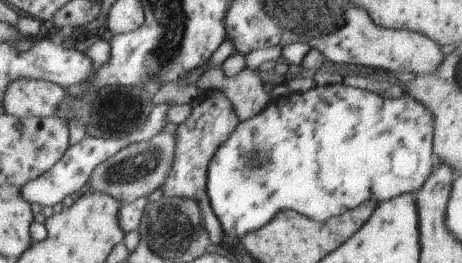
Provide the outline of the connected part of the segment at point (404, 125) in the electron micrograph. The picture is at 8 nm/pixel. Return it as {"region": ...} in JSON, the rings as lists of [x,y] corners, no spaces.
{"region":[[[314,85],[302,93],[291,92],[288,96],[270,100],[257,115],[249,118],[246,122],[239,122],[226,142],[218,147],[207,170],[207,193],[211,207],[220,221],[223,232],[226,232],[230,238],[236,238],[236,236],[242,238],[246,233],[262,228],[274,218],[276,213],[284,209],[295,210],[320,222],[320,220],[332,218],[332,216],[340,216],[350,208],[353,209],[360,206],[362,202],[365,203],[366,200],[379,203],[404,193],[414,194],[430,176],[437,161],[436,155],[432,152],[432,130],[434,130],[434,118],[432,118],[430,110],[422,102],[416,102],[416,99],[408,92],[404,92],[404,96],[394,98],[394,100],[372,94],[370,90],[358,90],[358,88],[350,88],[350,86]]]}

